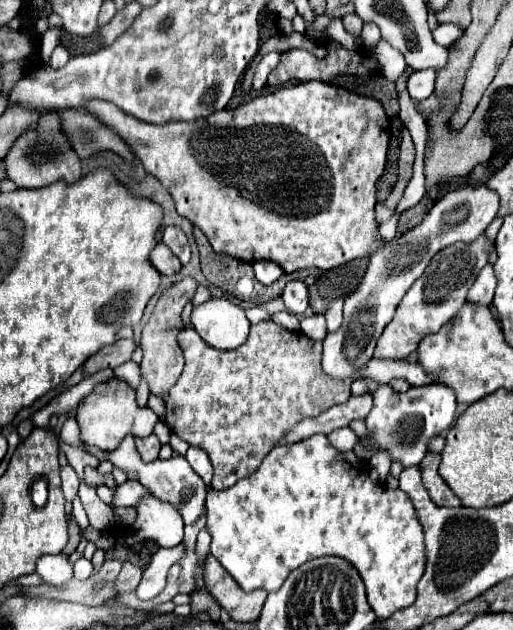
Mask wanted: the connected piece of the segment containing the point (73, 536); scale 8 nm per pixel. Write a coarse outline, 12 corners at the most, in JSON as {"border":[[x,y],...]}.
{"border":[[69,519],[69,543],[61,553],[72,554],[81,541],[81,529]]}

